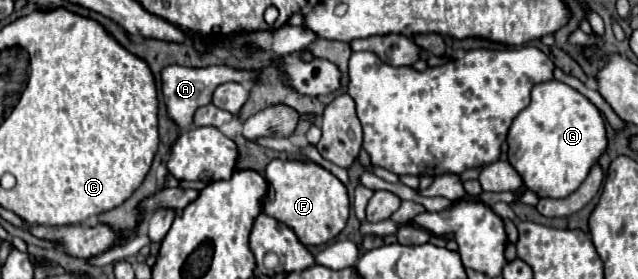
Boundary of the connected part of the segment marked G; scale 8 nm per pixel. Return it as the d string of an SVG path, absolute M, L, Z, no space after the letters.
M551 79L533 87L529 107L515 117L509 129L507 145L507 159L521 175L525 189L537 197L563 199L587 179L591 167L607 151L607 131L599 109L585 95Z

